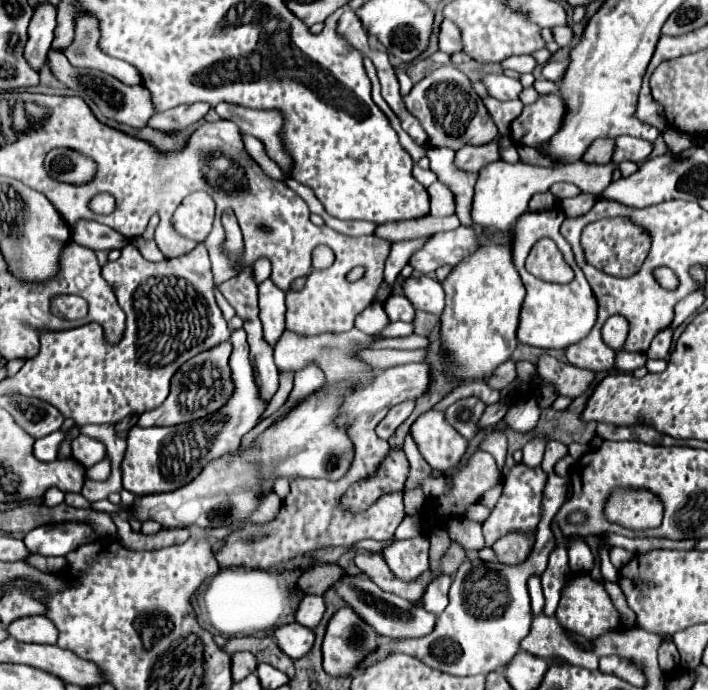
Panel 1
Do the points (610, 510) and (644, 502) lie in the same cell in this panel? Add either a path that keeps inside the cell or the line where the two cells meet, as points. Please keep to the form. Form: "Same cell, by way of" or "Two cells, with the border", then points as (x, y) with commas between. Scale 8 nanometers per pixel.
Same cell, by way of (643, 504)

